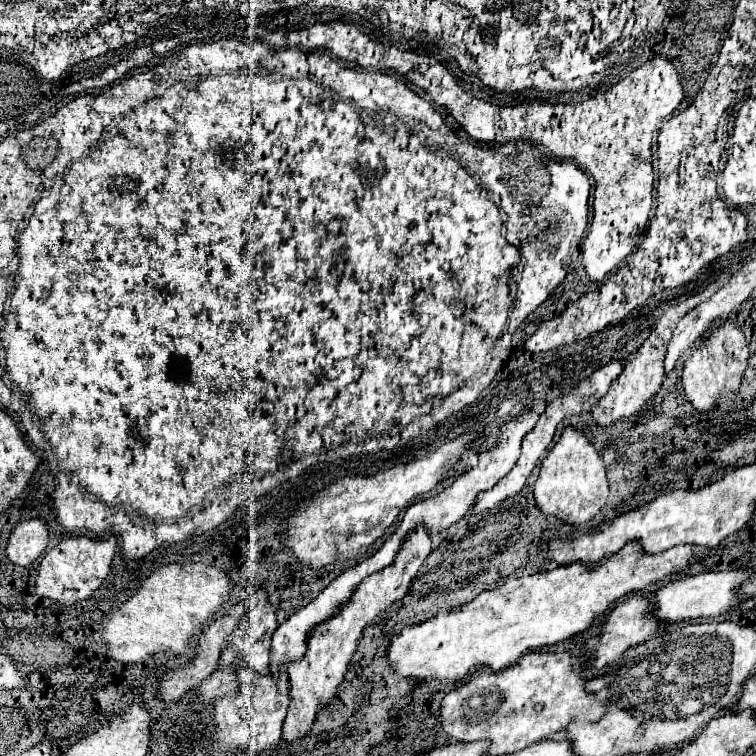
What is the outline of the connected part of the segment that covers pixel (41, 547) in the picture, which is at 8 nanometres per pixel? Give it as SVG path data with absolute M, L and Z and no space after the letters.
M33 518L19 522L9 536L7 556L11 558L13 564L27 568L45 552L47 540L49 540L49 532L43 520Z

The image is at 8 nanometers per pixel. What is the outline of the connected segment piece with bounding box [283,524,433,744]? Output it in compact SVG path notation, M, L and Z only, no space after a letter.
M419 524L417 530L411 530L411 534L403 540L403 546L399 548L399 554L391 566L359 582L359 586L355 588L355 594L351 594L351 600L343 608L339 608L331 618L327 618L327 622L321 622L321 626L315 626L315 630L307 634L307 654L299 662L293 662L289 666L291 704L283 726L283 738L289 744L301 738L303 734L307 734L311 730L311 724L315 722L315 714L319 706L329 704L333 700L333 696L337 694L337 686L341 684L347 672L349 660L355 654L357 640L361 638L363 628L369 626L371 620L379 612L383 612L389 604L393 604L395 600L401 600L407 594L411 580L415 578L415 574L419 572L423 560L431 550L433 550L433 538L429 536L427 528Z

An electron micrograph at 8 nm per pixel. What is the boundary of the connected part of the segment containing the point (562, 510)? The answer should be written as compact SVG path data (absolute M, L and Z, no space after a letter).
M565 426L559 442L541 462L541 472L535 482L533 494L537 506L545 514L563 518L569 524L585 524L601 510L609 494L605 464L595 446L585 438L581 430Z

